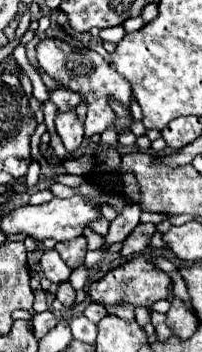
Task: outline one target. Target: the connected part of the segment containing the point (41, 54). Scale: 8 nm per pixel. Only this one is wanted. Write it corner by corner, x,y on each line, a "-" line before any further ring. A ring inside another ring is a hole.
48,38
48,40
42,40
38,46
38,64
40,68
50,76
54,78
58,84
62,84
64,88
72,90
72,92
78,92
82,96
82,102
88,106
88,112
86,112
86,122
84,122
84,130
86,130
86,136
94,136
94,134
102,134
106,128
116,128
118,134
122,134
124,130
130,128
132,124
132,118
118,118
116,112
110,108
110,100
118,100
122,102
124,106
130,108
130,102
132,102
132,88
130,88
130,82
120,76
100,54
92,52
92,50
86,50
86,48
74,48
62,40
54,40
54,38

